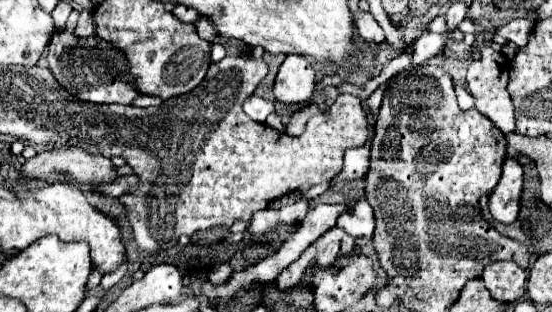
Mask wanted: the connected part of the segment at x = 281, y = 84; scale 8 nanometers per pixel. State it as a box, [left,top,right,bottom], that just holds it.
[273,55,315,105]

